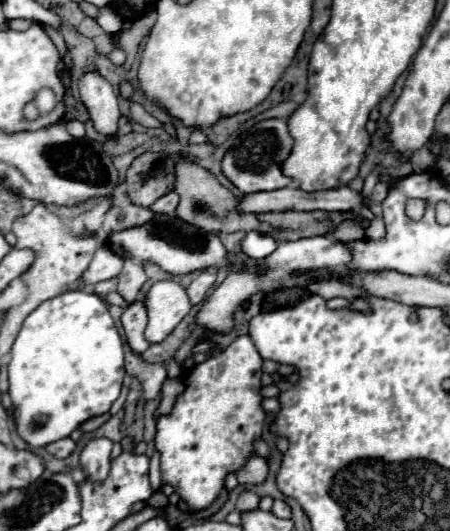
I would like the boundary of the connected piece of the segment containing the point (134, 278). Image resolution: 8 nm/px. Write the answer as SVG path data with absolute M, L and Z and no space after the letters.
M127 258L123 272L117 276L117 292L123 296L127 304L131 304L137 300L139 290L145 284L145 280L147 276L143 272L143 264L139 260Z

